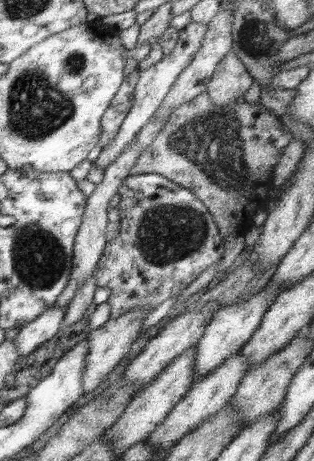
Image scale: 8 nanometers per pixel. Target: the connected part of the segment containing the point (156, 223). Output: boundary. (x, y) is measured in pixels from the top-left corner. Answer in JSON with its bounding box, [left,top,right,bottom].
[93,172,224,320]

